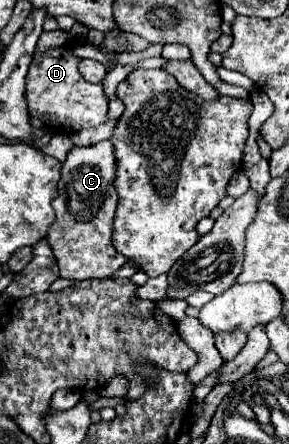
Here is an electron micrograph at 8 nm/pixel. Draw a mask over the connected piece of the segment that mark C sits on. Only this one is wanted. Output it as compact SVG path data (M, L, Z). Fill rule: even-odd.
M101 140L93 146L73 146L61 168L59 196L53 200L55 222L49 228L47 244L51 246L61 278L87 280L109 278L127 258L113 250L113 218L117 212L119 196L115 190L117 158L111 140Z

